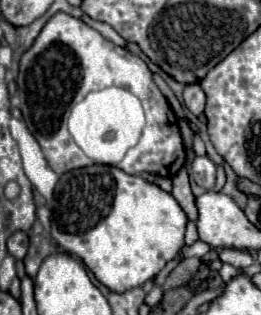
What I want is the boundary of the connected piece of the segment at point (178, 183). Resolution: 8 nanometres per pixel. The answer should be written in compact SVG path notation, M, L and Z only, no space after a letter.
M182 168L174 178L172 178L172 196L178 200L178 204L182 206L182 210L188 214L188 218L192 222L198 220L198 210L196 210L196 200L194 194L190 190L188 184L188 172L186 168Z

